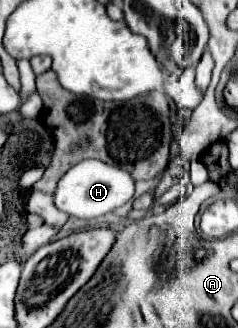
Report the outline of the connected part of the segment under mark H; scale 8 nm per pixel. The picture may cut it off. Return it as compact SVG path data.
M83 159L77 165L73 165L59 181L55 207L59 211L65 211L71 217L79 219L93 219L105 213L115 211L117 207L123 207L135 193L135 183L127 171L117 171L117 167L101 163L97 159Z

